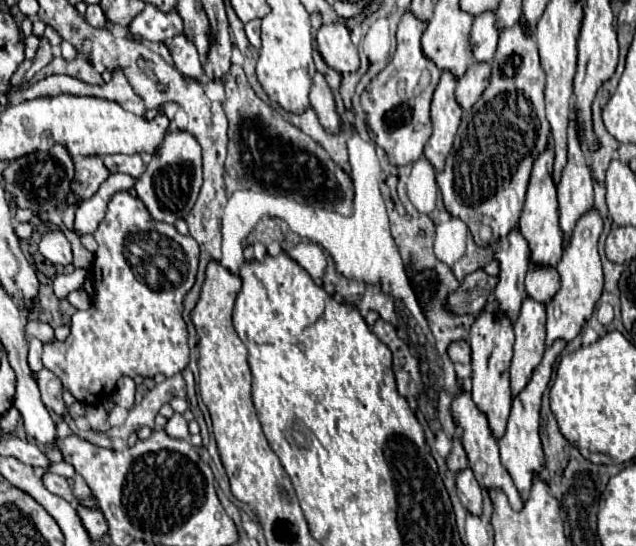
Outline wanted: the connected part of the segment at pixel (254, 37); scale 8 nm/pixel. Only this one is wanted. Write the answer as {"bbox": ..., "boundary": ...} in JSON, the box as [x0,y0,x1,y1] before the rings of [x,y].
{"bbox":[246,20,260,48],"boundary":[[[260,20],[246,22],[246,36],[254,48],[260,48]]]}

